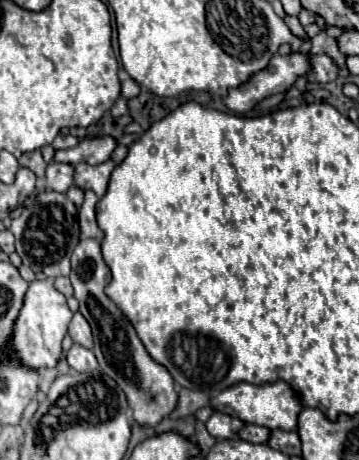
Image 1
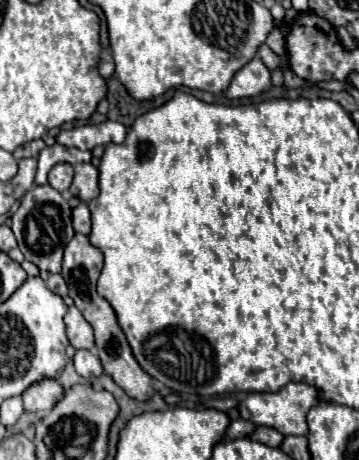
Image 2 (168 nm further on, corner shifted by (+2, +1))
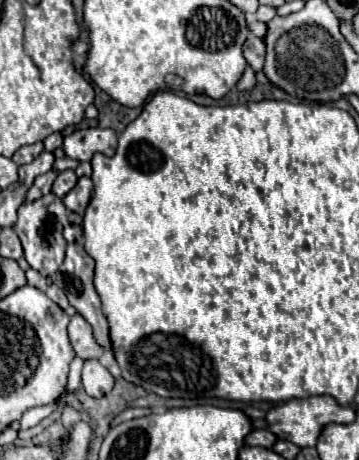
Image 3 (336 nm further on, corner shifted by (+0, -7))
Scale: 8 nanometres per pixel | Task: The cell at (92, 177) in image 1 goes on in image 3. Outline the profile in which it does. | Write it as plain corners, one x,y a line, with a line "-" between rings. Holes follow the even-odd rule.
83,176
75,184
75,188
65,196
63,204
67,206
67,210
83,214
85,208
87,208
87,204
89,204
89,200
91,200
91,194
93,194
93,182
91,182
91,178

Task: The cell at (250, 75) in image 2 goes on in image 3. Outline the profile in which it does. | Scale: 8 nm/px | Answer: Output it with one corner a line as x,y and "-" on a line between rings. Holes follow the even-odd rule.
245,68
245,72
243,72
243,76
241,76
241,80
237,82
237,88
241,90
241,92
245,92
245,90
251,90
255,86
255,72
253,72
253,68

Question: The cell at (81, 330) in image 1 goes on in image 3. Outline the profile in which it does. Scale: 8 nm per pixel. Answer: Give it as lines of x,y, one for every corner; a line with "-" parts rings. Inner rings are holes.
75,314
71,318
71,322
69,322
69,340
71,340
73,348
75,348
75,354
81,360
101,358
101,354
103,354
103,348
93,338
91,324
81,314

